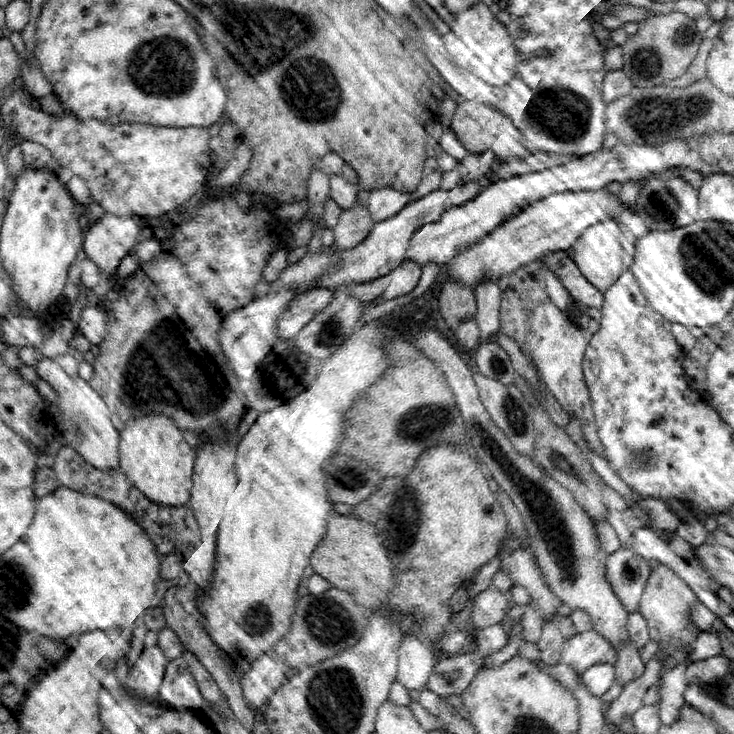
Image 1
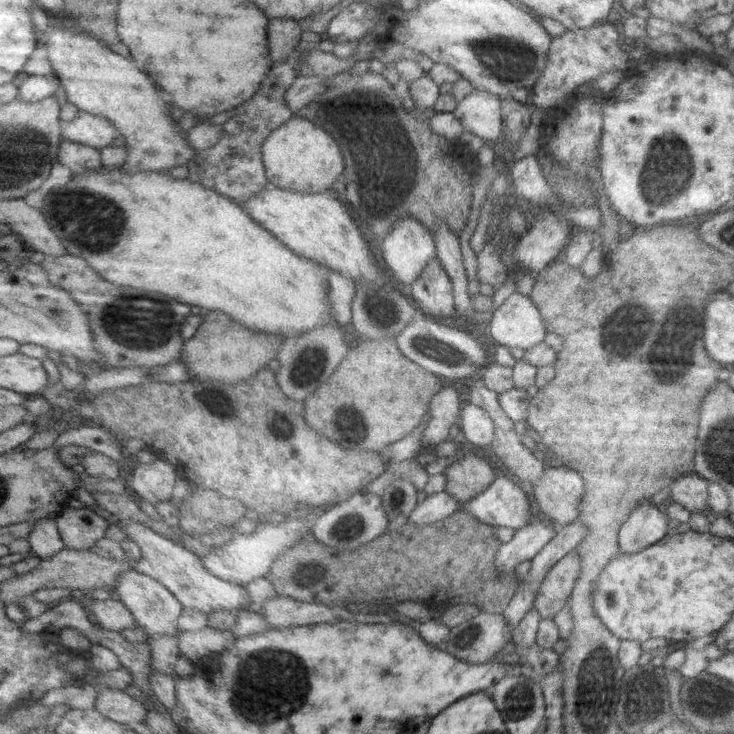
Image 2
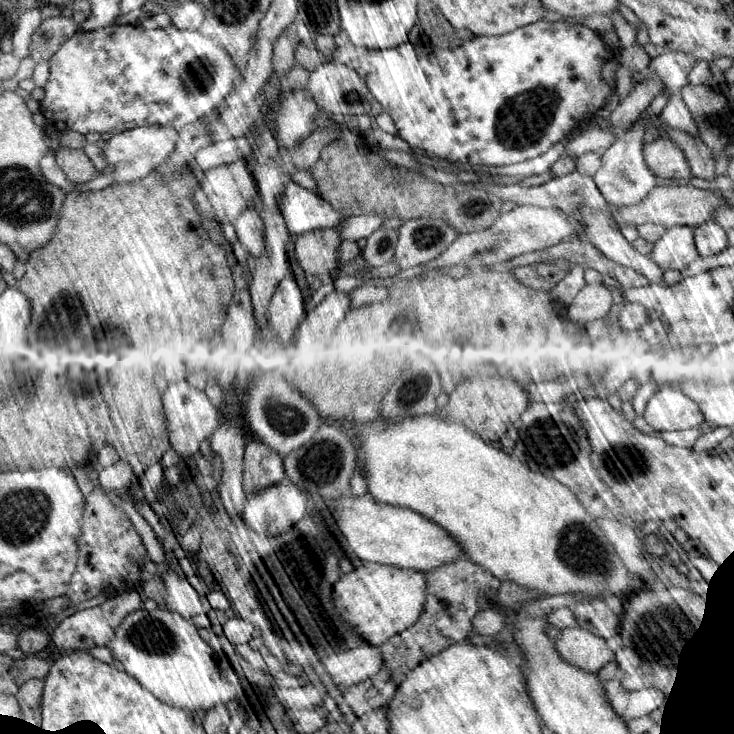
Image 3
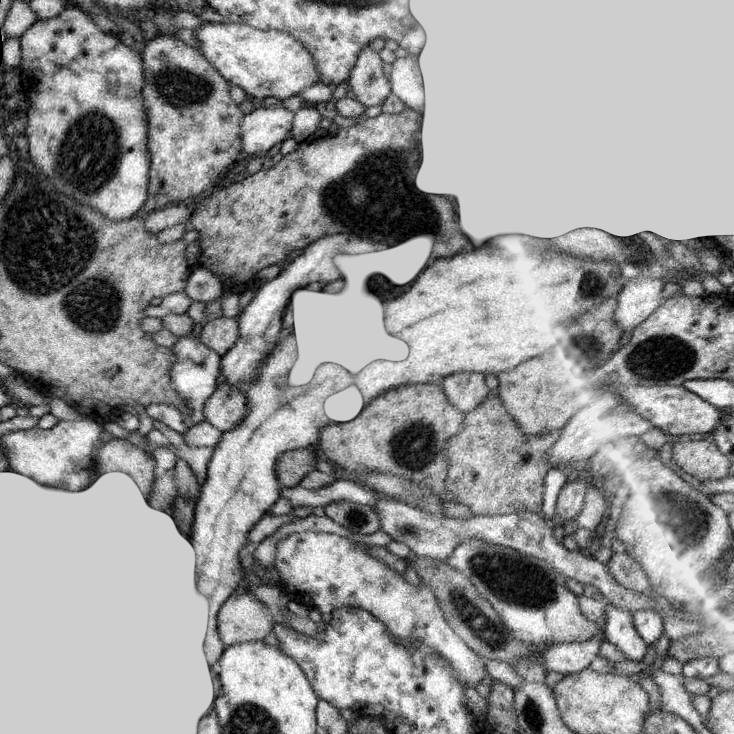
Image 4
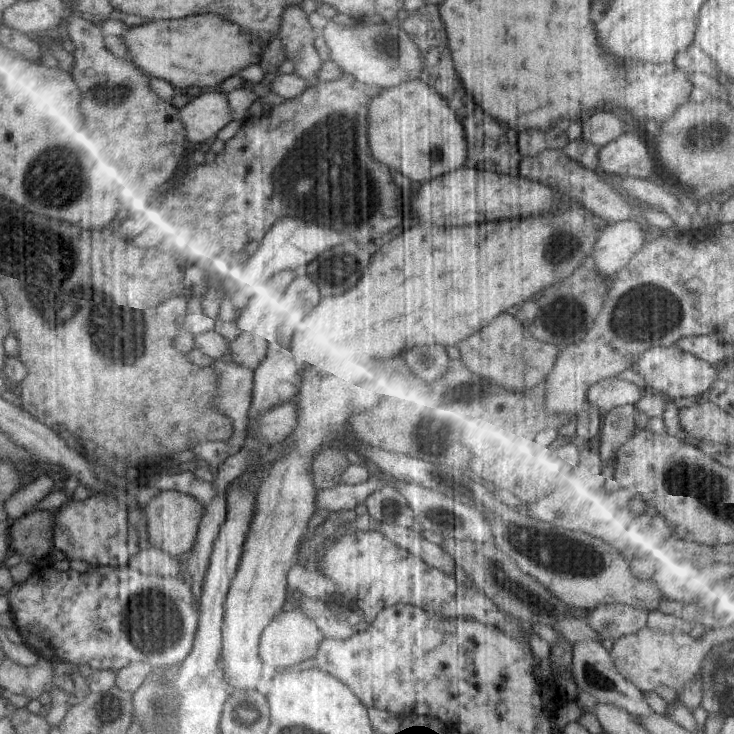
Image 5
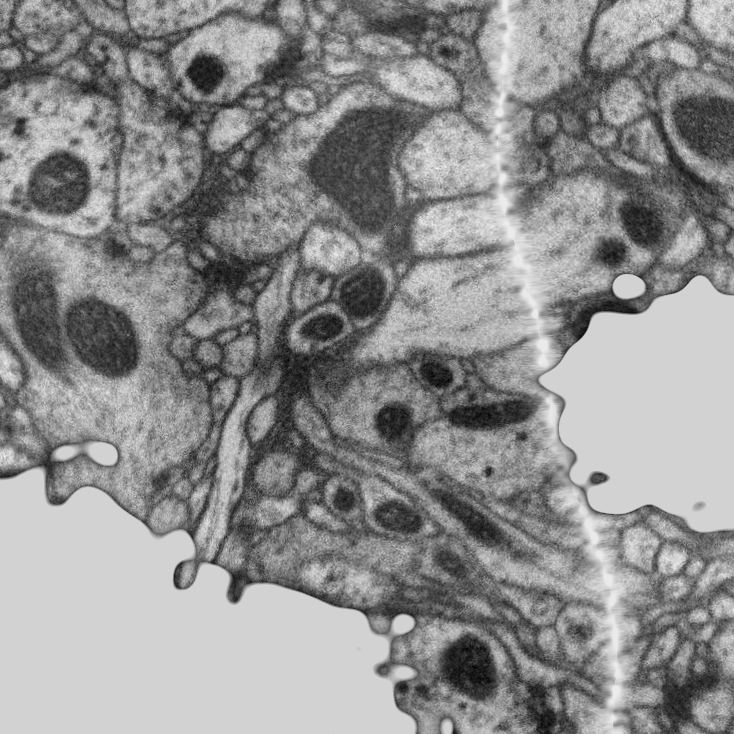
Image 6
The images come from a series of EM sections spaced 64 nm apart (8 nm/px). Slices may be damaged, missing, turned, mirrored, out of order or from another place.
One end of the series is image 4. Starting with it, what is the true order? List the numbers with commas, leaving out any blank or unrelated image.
4, 5, 1, 6, 3, 2

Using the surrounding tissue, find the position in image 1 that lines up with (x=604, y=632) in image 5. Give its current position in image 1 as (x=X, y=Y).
(x=635, y=566)

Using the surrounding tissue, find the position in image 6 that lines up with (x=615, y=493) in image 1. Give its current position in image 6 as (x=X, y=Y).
(x=501, y=630)

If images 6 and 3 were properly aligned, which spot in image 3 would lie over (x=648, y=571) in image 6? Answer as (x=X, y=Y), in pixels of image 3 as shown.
(x=689, y=224)

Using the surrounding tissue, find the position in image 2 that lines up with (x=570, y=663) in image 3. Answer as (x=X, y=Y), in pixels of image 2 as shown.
(x=107, y=115)

